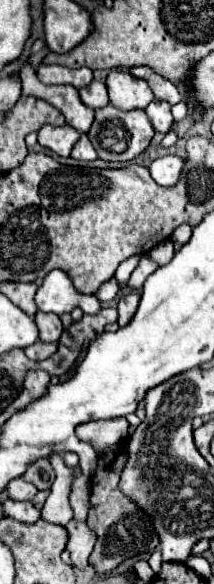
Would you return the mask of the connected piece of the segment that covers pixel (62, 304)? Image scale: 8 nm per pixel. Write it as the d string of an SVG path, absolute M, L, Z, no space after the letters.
M52 270L44 278L44 284L36 292L36 304L38 310L54 314L72 312L74 308L80 308L86 314L96 314L100 310L98 298L78 292L70 276L66 276L62 270Z

